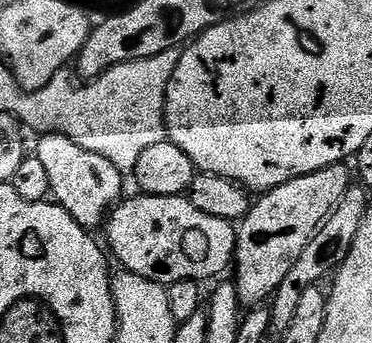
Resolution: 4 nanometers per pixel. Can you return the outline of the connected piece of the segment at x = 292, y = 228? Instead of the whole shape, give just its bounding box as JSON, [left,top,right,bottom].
[235,163,351,309]

